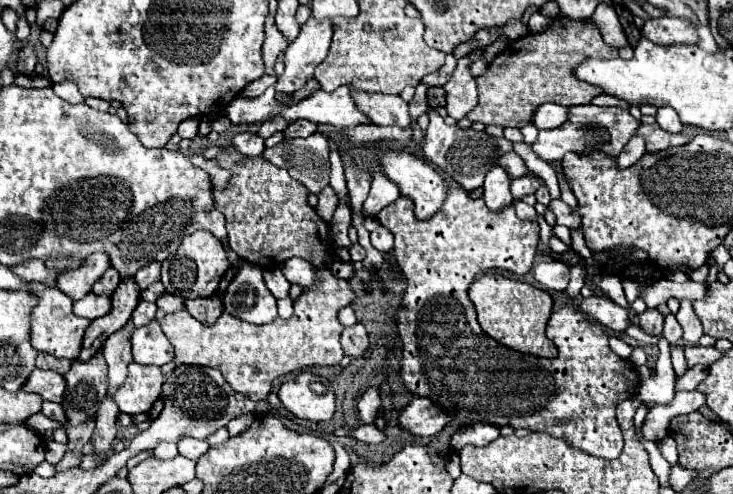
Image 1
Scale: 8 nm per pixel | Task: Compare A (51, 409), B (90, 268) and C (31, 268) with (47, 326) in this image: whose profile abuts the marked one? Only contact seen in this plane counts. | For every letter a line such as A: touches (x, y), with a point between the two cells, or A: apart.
A: apart
B: touches (64, 293)
C: touches (42, 282)

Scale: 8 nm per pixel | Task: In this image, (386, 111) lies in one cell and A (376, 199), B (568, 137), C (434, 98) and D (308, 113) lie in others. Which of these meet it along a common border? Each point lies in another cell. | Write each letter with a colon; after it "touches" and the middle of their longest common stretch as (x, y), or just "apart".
A: apart
B: apart
C: apart
D: touches (355, 104)

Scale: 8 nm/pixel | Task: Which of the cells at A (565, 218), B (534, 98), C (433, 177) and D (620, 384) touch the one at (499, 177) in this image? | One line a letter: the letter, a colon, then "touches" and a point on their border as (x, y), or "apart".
A: apart
B: apart
C: apart
D: touches (492, 209)

